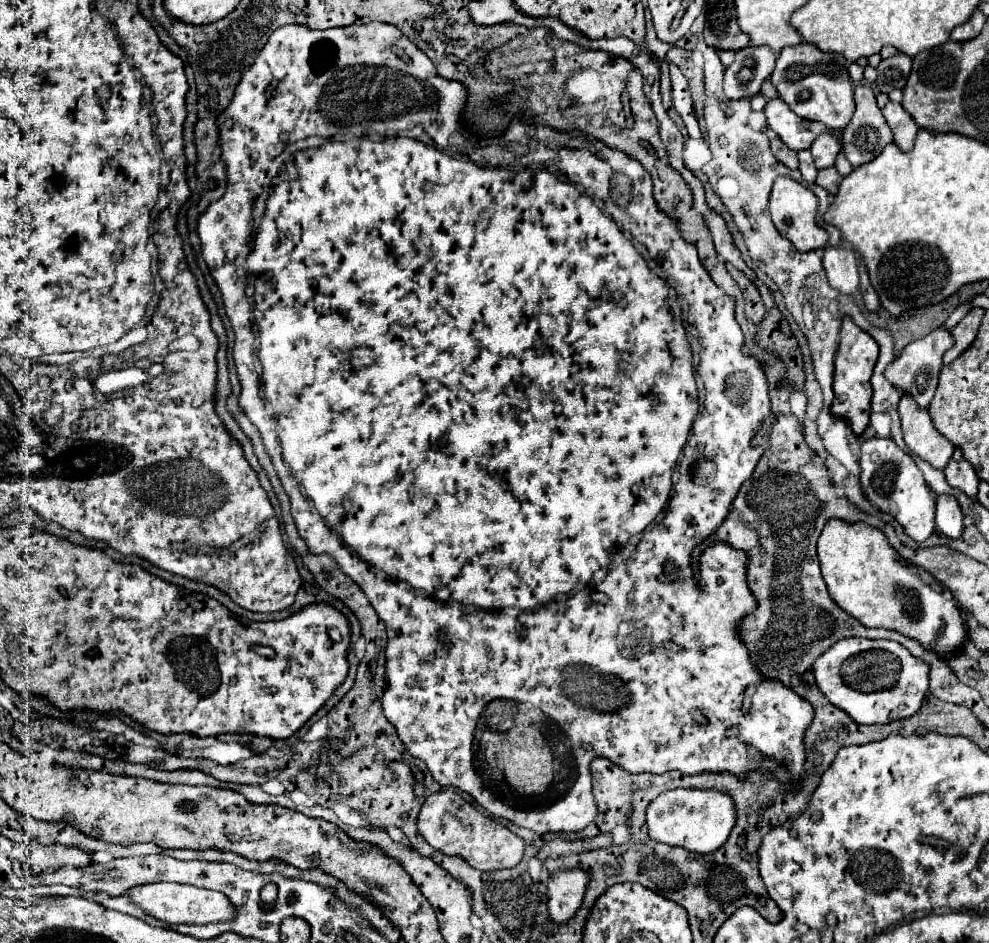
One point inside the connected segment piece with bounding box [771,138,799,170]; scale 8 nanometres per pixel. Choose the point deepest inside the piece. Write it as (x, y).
(785, 155)

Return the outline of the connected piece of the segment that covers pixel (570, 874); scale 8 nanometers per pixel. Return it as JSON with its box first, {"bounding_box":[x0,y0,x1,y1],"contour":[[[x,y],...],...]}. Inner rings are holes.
{"bounding_box":[547,868,591,924],"contour":[[[559,868],[547,882],[547,912],[555,924],[571,920],[583,904],[591,874],[583,868]]]}

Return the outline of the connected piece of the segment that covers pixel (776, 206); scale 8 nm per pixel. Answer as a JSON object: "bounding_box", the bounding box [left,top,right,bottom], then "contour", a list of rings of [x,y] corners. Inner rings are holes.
{"bounding_box":[769,176,829,252],"contour":[[[779,176],[773,184],[771,196],[769,196],[769,210],[773,216],[773,224],[779,230],[779,234],[783,238],[787,238],[799,252],[809,252],[809,250],[817,250],[821,246],[827,244],[829,234],[817,226],[815,222],[815,214],[817,214],[817,196],[807,190],[803,184],[795,182],[789,176]]]}

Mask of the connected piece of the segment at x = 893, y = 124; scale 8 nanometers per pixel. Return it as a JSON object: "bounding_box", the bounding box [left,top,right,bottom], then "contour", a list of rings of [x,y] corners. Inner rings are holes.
{"bounding_box":[883,102,917,152],"contour":[[[887,102],[887,106],[883,108],[883,116],[889,124],[889,128],[893,130],[893,142],[899,146],[901,152],[907,152],[911,150],[913,142],[915,142],[915,136],[917,136],[917,126],[915,126],[915,120],[903,110],[901,104],[895,104],[895,102]]]}

